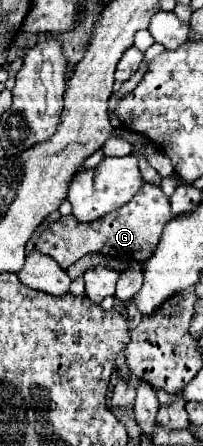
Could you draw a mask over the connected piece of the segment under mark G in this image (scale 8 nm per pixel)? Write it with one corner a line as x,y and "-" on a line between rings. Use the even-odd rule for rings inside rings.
144,182
138,194
134,194
130,202
126,202
122,208
98,220
80,224
72,214
58,218
42,232
34,250
52,256
64,270
86,254
104,254
110,258
118,258
122,262
130,262
132,258
136,258
136,262
144,262
146,258
152,256
160,240
162,228
170,218
172,218
172,210
168,196
162,192
160,186

